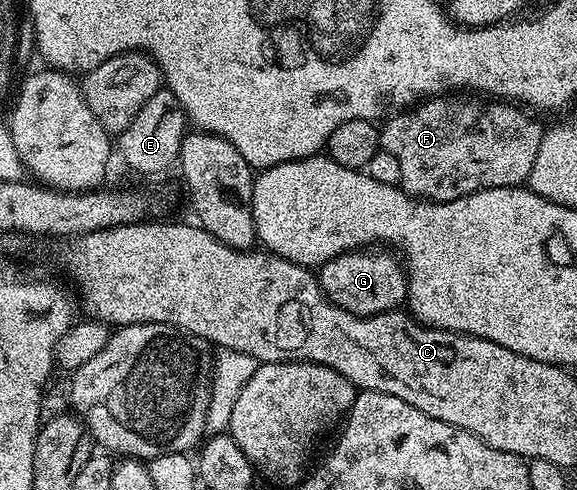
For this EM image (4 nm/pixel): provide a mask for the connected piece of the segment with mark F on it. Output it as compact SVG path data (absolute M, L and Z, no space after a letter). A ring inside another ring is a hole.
M446 93L389 116L380 127L380 147L396 157L402 178L400 186L407 195L431 203L443 203L484 189L525 184L532 173L544 130L543 124L529 117L534 118L510 101L487 101L462 93Z

